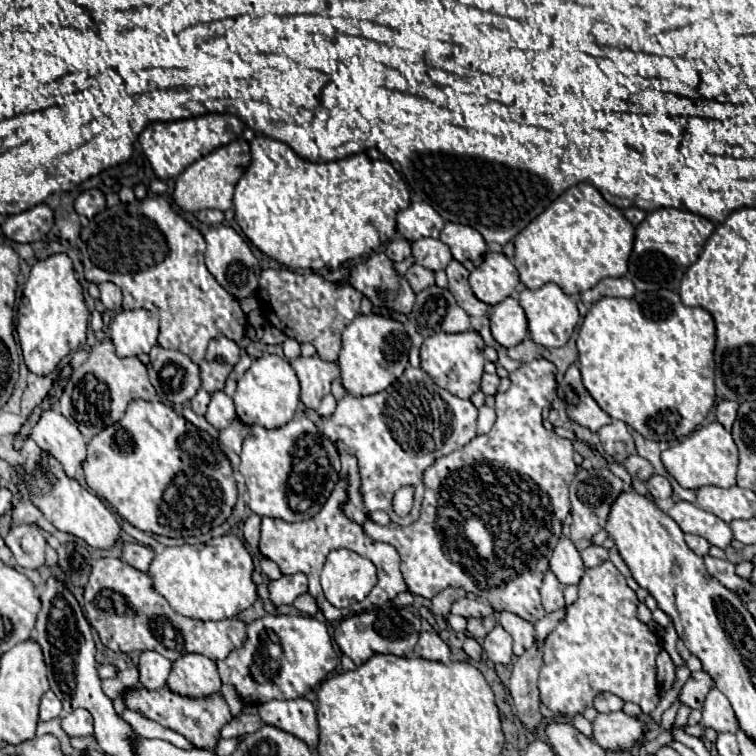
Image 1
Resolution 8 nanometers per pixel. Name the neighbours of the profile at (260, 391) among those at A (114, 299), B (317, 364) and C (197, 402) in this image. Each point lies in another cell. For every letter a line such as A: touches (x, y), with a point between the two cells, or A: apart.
A: apart
B: touches (298, 380)
C: apart

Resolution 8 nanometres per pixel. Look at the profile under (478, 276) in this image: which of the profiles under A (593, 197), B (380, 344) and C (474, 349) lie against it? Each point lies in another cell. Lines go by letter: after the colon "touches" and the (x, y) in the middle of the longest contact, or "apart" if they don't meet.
A: touches (517, 272)
B: apart
C: apart

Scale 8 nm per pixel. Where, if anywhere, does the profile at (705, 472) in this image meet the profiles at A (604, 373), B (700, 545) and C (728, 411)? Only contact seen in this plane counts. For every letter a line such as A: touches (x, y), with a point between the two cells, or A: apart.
A: touches (688, 434)
B: apart
C: touches (723, 426)

